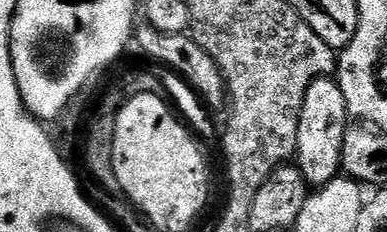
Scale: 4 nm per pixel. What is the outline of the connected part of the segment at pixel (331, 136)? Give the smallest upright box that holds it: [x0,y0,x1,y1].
[295,77,351,188]

